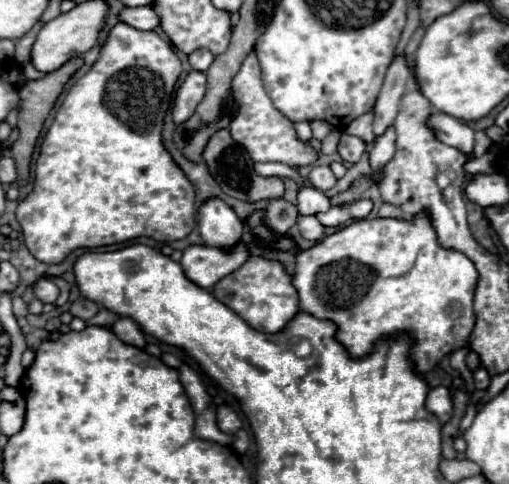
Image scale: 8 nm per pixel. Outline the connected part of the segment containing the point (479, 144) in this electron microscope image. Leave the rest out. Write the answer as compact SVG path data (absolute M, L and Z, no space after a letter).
M477 132L477 134L475 134L475 146L473 146L473 152L471 152L471 154L465 154L467 160L469 160L469 158L479 158L481 154L485 154L485 150L487 150L491 144L493 144L493 142L491 142L483 132Z

